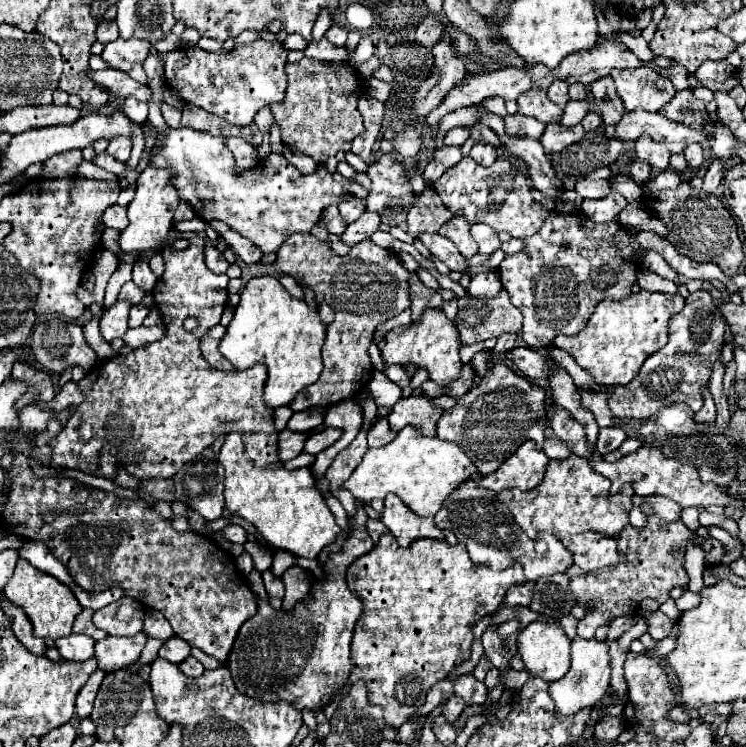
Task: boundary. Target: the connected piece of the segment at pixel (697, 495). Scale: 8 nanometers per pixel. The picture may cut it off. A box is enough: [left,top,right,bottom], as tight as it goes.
[591,447,727,507]

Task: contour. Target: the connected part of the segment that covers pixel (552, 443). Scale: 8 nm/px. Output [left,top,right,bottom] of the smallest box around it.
[543,426,573,459]

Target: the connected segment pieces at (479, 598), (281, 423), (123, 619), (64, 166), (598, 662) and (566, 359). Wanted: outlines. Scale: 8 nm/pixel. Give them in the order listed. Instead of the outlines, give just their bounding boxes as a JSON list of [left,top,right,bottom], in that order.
[[345,533,527,727],[273,406,293,431],[93,597,145,637],[41,151,83,179],[549,635,611,717],[549,289,725,419]]

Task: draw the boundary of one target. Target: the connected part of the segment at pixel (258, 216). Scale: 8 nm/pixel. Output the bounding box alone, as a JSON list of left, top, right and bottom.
[151,127,353,253]

